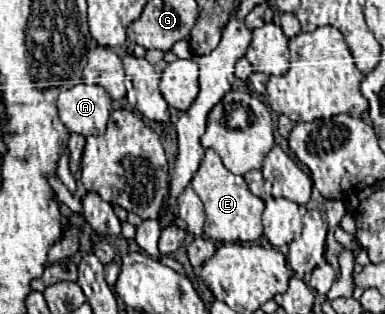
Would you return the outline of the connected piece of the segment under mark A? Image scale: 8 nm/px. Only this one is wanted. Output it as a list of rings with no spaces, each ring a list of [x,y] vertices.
[[[76,85],[58,97],[58,117],[70,133],[104,135],[112,99],[100,85]]]

